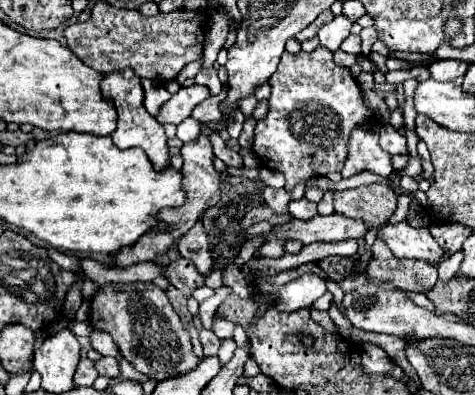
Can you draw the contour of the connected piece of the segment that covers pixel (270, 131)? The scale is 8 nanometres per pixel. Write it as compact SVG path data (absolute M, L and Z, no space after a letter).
M322 46L314 52L284 52L270 86L268 116L256 122L252 146L262 164L284 174L288 192L308 178L340 172L350 130L372 118L350 70L334 64L332 52Z

